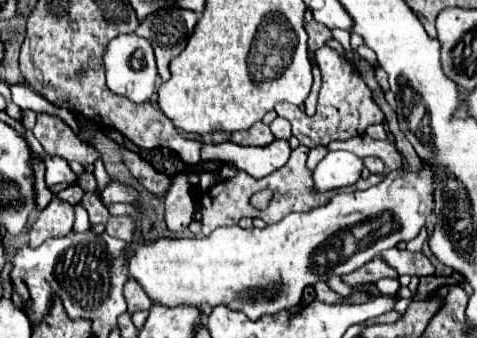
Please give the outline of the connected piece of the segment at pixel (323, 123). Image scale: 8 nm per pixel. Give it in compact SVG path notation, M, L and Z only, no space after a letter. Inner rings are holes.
M320 47L316 51L316 63L322 71L322 89L318 97L318 109L312 117L308 117L302 109L290 103L278 103L276 113L292 123L292 133L294 137L300 139L302 145L308 149L318 147L318 145L328 145L330 141L346 141L358 135L364 135L368 125L374 123L384 123L384 113L378 109L378 105L372 101L370 89L354 69L350 61L346 61L342 55L338 55L330 47Z

